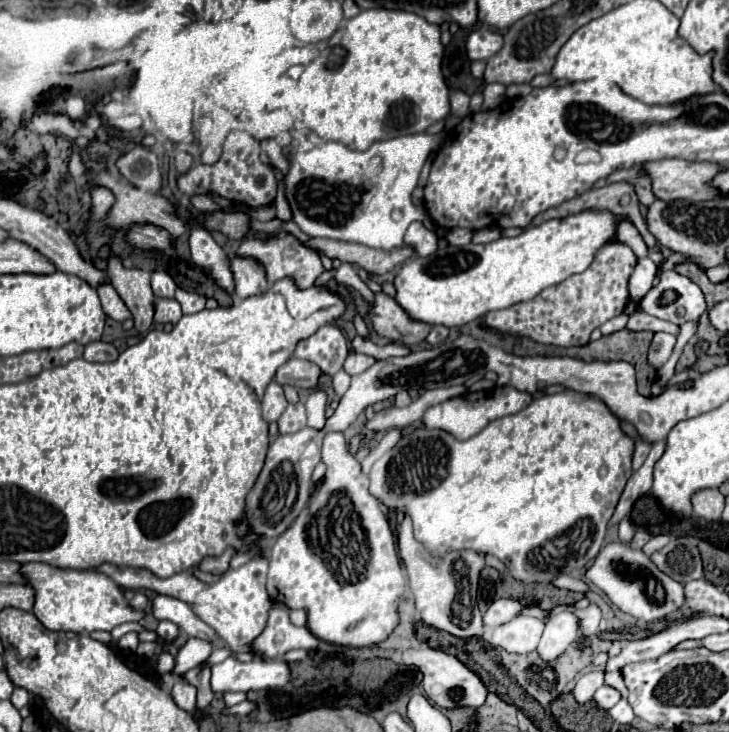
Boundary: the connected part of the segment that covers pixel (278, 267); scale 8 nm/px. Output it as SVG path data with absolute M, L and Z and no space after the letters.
M284 230L276 232L274 238L270 238L270 240L260 240L260 238L242 240L242 244L236 250L236 256L258 260L264 266L266 278L270 284L274 284L276 280L282 280L282 278L292 278L300 290L310 288L314 284L314 280L324 272L324 268L320 264L320 256L314 254L314 250L306 250L306 246L302 246L290 232L284 232Z

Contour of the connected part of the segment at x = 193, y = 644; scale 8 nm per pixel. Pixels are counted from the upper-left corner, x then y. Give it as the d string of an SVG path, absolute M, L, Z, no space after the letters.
M188 638L186 646L176 656L174 674L184 674L186 670L202 664L212 654L212 648L214 646L210 642L202 642L200 638Z

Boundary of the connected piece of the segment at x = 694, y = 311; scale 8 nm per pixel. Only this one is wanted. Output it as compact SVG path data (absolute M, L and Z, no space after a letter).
M674 270L662 272L660 284L654 286L638 304L646 314L674 324L698 322L698 318L708 310L700 286Z

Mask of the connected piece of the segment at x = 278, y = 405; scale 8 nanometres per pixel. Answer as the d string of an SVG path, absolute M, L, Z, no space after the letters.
M270 382L264 398L262 398L262 418L266 422L276 422L280 418L280 414L286 408L286 398L282 392L282 386L276 382Z

